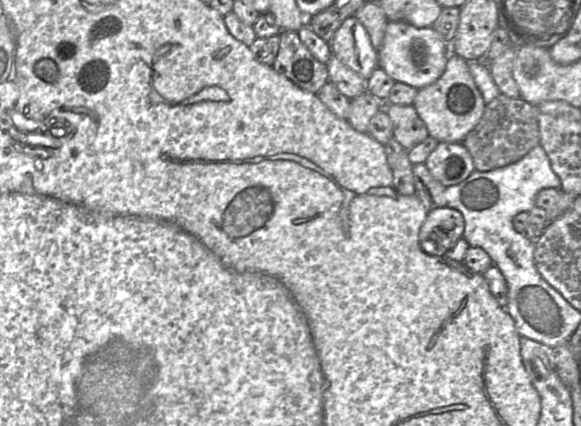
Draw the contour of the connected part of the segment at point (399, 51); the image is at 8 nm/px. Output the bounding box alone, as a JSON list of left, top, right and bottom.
[377,21,451,89]

